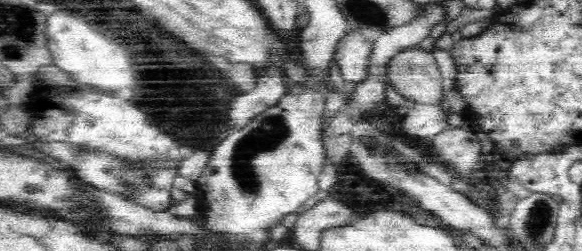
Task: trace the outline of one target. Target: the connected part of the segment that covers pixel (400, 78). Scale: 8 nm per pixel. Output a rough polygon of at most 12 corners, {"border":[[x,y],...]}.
{"border":[[419,43],[384,64],[404,97],[439,104],[443,76],[434,50]]}

